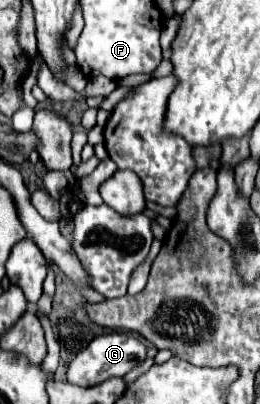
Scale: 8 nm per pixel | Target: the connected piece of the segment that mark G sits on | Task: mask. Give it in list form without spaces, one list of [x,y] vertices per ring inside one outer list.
[[[123,332],[103,334],[93,338],[91,344],[75,356],[75,360],[67,368],[67,382],[81,388],[91,388],[113,376],[125,376],[133,366],[141,364],[143,360],[145,360],[145,346],[137,338]]]

